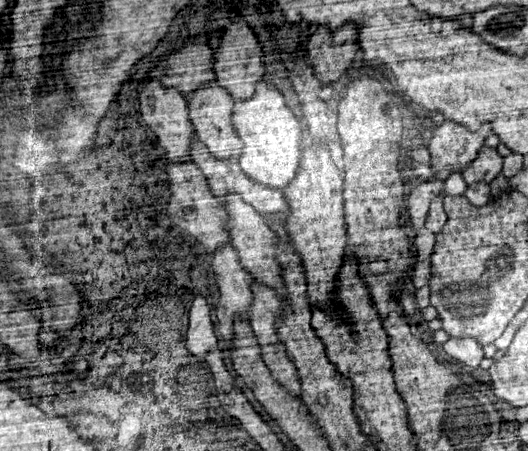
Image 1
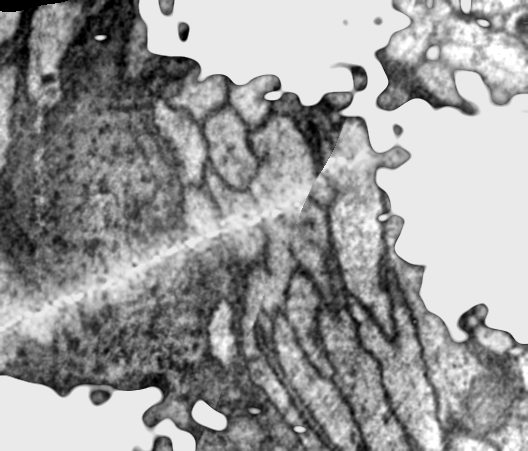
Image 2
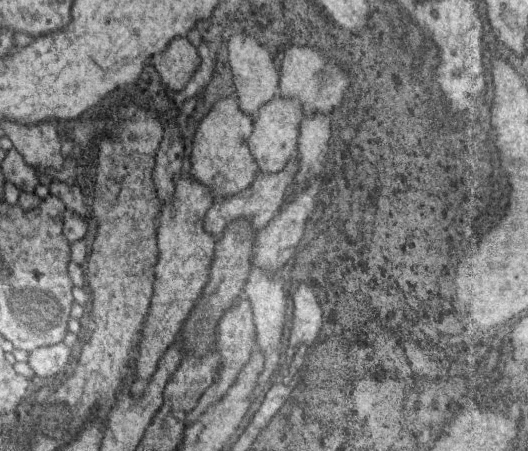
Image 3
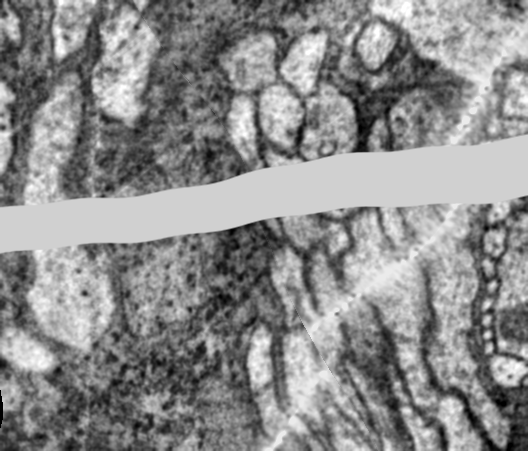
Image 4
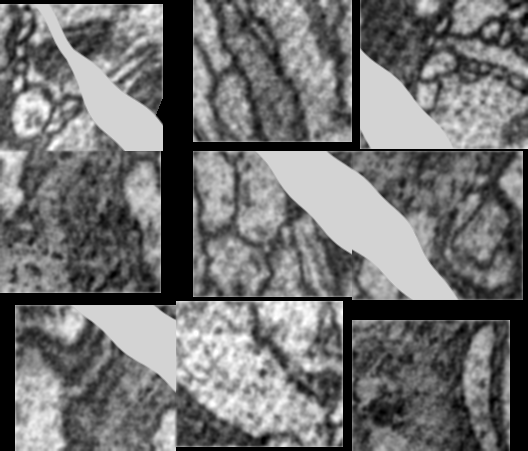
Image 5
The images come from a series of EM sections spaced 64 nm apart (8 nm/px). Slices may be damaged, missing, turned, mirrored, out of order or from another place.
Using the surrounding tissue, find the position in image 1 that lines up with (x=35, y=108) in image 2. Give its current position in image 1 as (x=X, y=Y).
(x=26, y=103)

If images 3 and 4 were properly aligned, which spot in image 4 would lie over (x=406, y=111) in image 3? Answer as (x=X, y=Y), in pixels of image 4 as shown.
(x=164, y=108)

